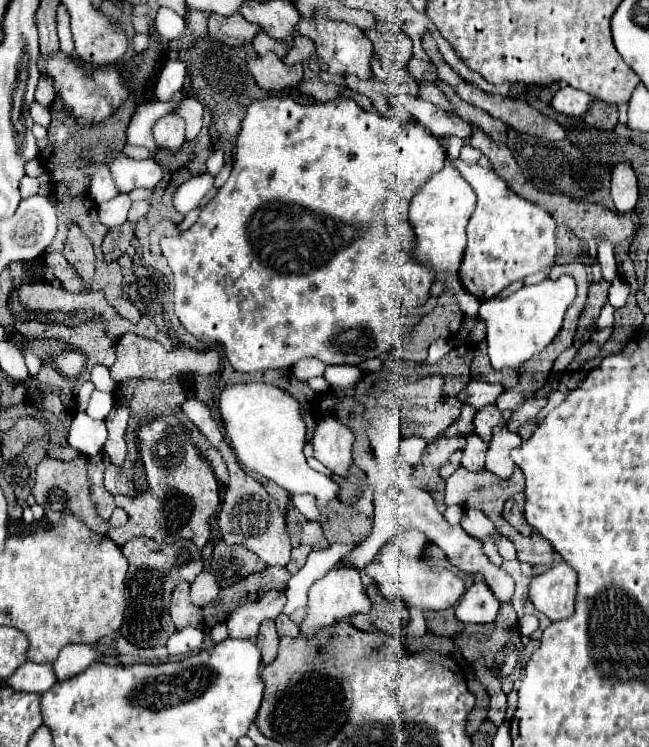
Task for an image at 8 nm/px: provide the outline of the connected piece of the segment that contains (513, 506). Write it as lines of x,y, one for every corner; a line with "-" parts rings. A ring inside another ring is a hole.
517,494
517,496
513,496
505,502
503,518
521,534
531,534
533,532
533,528
527,524
527,520
523,516
523,494

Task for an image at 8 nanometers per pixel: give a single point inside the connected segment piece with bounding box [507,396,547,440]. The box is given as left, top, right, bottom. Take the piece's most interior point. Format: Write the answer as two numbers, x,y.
522,421

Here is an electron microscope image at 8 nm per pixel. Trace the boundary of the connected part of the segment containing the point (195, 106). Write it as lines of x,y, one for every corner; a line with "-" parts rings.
187,98
177,112
181,112
183,120
187,122
187,140
197,138
197,134
203,128
203,106
195,98

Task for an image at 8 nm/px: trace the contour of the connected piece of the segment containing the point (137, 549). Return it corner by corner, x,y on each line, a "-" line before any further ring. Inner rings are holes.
145,536
129,540
121,550
129,560
129,574
127,574
129,600
127,600
121,632
131,644
139,648
163,646
167,638
177,630
169,616
169,602
173,588
181,580
193,582
193,578
197,578
197,574
203,570
201,552
191,540
181,540
171,546
159,546
157,542

